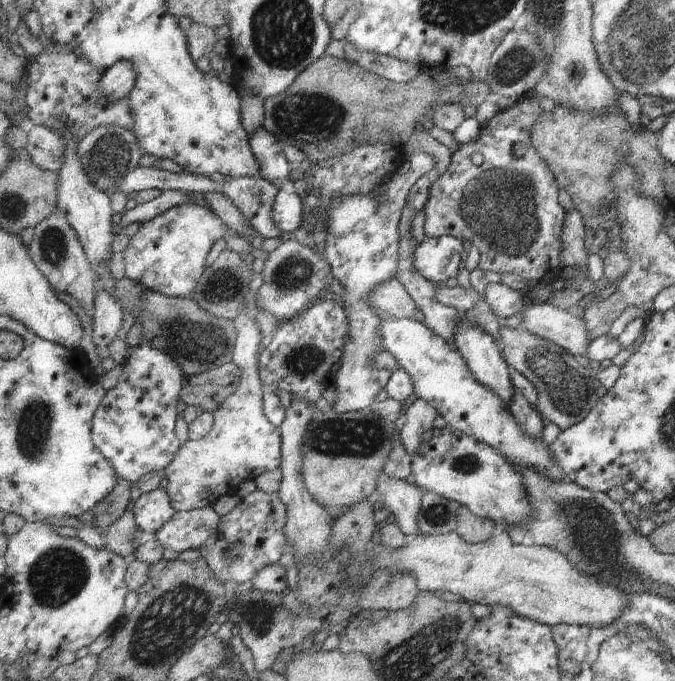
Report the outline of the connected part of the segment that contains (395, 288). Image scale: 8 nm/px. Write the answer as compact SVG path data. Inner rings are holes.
M399 279L393 282L385 282L377 292L373 294L373 306L382 319L385 318L414 318L415 310L420 310L408 290Z

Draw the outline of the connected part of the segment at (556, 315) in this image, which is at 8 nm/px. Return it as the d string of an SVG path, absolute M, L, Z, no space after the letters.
M548 303L530 306L521 329L562 346L582 360L593 341L589 342L583 318Z

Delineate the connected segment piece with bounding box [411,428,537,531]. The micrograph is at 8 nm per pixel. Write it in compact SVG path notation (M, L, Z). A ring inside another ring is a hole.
M446 428L440 435L431 436L427 442L421 444L421 448L413 456L412 462L413 476L411 481L413 484L427 493L435 492L443 498L459 502L463 507L470 508L471 512L479 518L493 520L498 528L514 526L527 531L529 522L533 522L533 514L537 514L536 507L533 506L532 499L529 498L529 490L525 486L521 472L495 447L472 435Z

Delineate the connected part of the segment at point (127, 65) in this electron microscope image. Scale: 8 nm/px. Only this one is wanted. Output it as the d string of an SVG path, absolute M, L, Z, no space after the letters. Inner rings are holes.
M119 61L104 71L101 78L101 94L111 102L128 98L129 93L137 86L137 72L133 62Z

